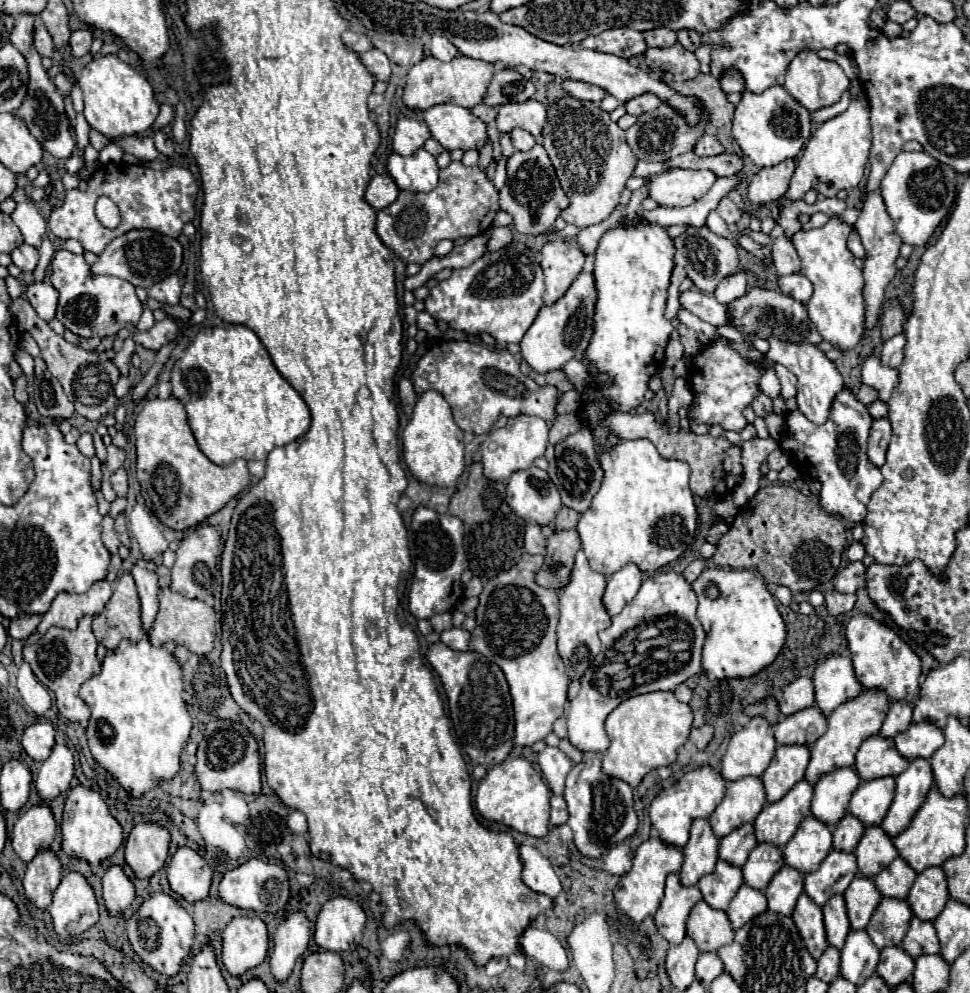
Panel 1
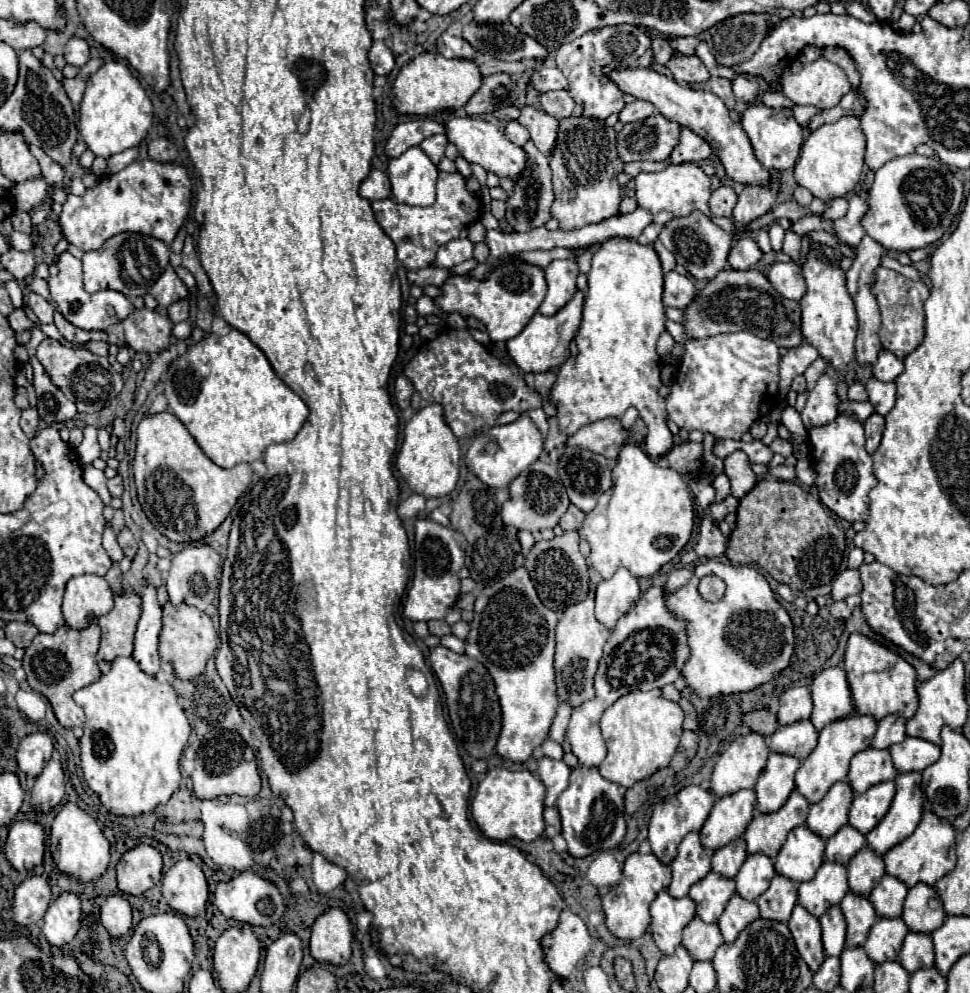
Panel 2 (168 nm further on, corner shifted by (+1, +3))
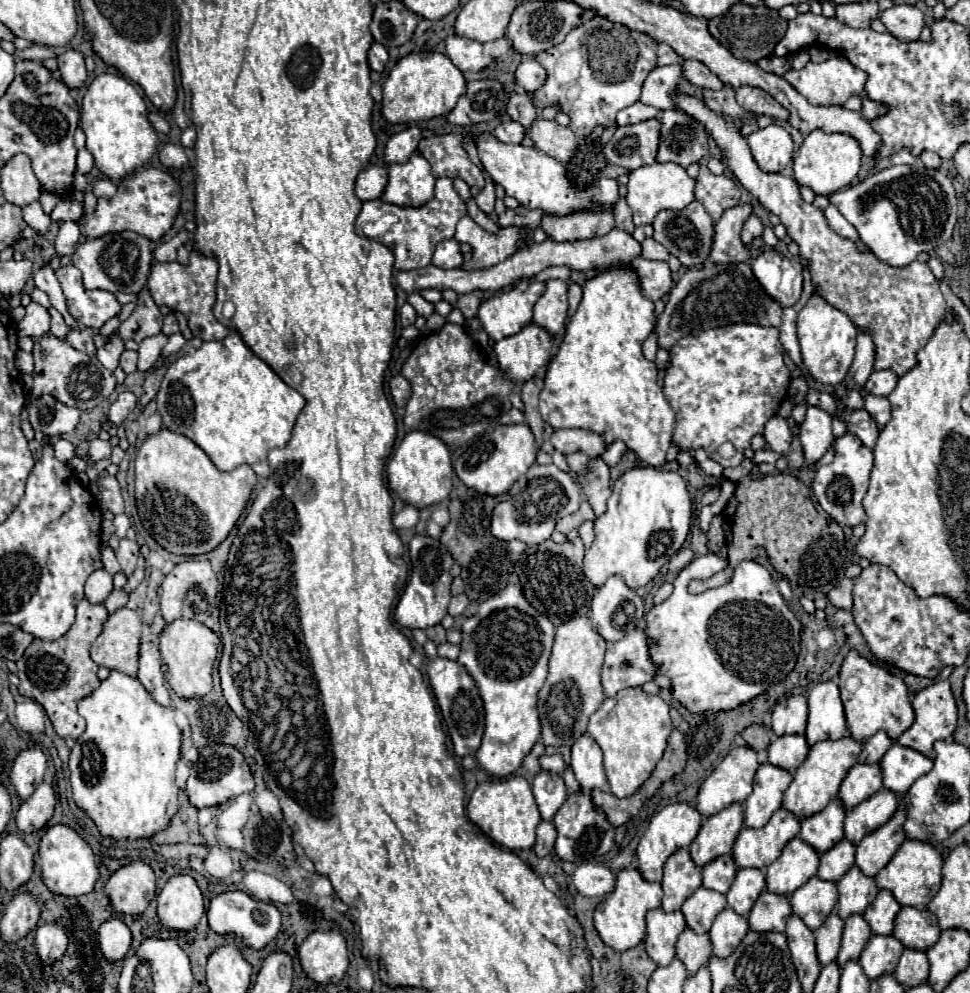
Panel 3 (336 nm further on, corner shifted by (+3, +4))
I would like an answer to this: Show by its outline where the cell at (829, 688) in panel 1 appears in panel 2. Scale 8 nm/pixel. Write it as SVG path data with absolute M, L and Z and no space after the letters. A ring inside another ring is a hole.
M843 667L823 669L811 683L811 697L811 723L817 731L821 731L825 723L833 723L833 719L845 719L845 715L853 711L853 699Z

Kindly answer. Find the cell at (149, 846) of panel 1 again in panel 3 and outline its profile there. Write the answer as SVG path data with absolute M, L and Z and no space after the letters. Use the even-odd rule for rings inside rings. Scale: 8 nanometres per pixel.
M135 860L127 866L121 866L117 872L111 874L105 892L111 900L115 914L141 914L155 898L157 878L153 868L143 862Z

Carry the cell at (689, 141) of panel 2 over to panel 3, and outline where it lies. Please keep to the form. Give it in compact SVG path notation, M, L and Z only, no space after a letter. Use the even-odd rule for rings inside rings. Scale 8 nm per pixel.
M679 110L663 112L657 162L677 162L687 168L707 156L707 146L709 136L699 122Z

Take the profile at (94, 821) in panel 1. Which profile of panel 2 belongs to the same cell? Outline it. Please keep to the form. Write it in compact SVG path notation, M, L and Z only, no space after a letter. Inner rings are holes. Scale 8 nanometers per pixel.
M67 803L55 815L51 825L51 855L61 873L73 875L73 879L81 883L91 883L97 881L109 867L109 841L103 837L103 831L93 817L83 813L77 805Z

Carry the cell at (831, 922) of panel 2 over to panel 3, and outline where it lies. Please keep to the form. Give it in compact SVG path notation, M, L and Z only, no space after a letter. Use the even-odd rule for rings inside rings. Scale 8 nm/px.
M837 912L829 914L827 920L815 930L817 940L817 958L825 966L827 962L835 962L841 946L841 934L843 934L843 920Z

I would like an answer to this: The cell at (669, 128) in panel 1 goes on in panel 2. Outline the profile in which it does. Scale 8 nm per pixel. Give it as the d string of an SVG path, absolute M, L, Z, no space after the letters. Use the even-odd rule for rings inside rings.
M651 115L643 121L627 123L623 127L623 131L617 135L617 151L625 163L643 161L643 159L645 161L665 161L665 159L669 159L671 151L679 143L679 131L681 131L681 127L677 123L665 119L663 115Z

